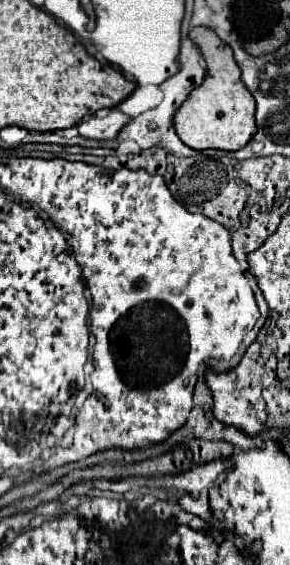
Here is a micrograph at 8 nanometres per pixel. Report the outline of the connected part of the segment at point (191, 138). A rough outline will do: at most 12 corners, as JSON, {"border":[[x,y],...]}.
{"border":[[209,27],[189,37],[207,79],[175,113],[191,149],[239,151],[257,133],[255,99],[233,49]]}

